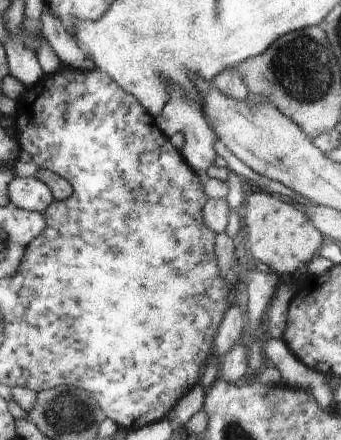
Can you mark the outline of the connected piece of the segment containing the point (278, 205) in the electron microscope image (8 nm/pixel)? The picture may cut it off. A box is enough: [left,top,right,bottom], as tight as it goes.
[245,193,323,275]

